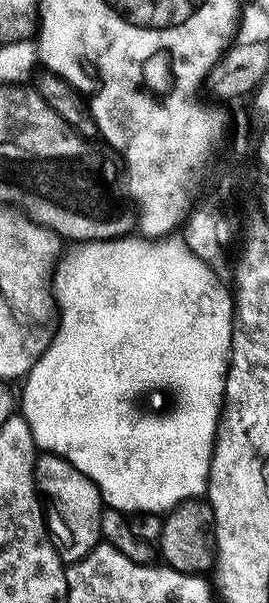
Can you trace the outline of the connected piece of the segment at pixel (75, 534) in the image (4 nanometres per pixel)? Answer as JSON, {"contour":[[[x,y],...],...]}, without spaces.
{"contour":[[[41,453],[36,460],[36,489],[46,503],[48,533],[61,562],[71,564],[82,560],[82,556],[100,545],[100,490],[74,464],[56,454]]]}

